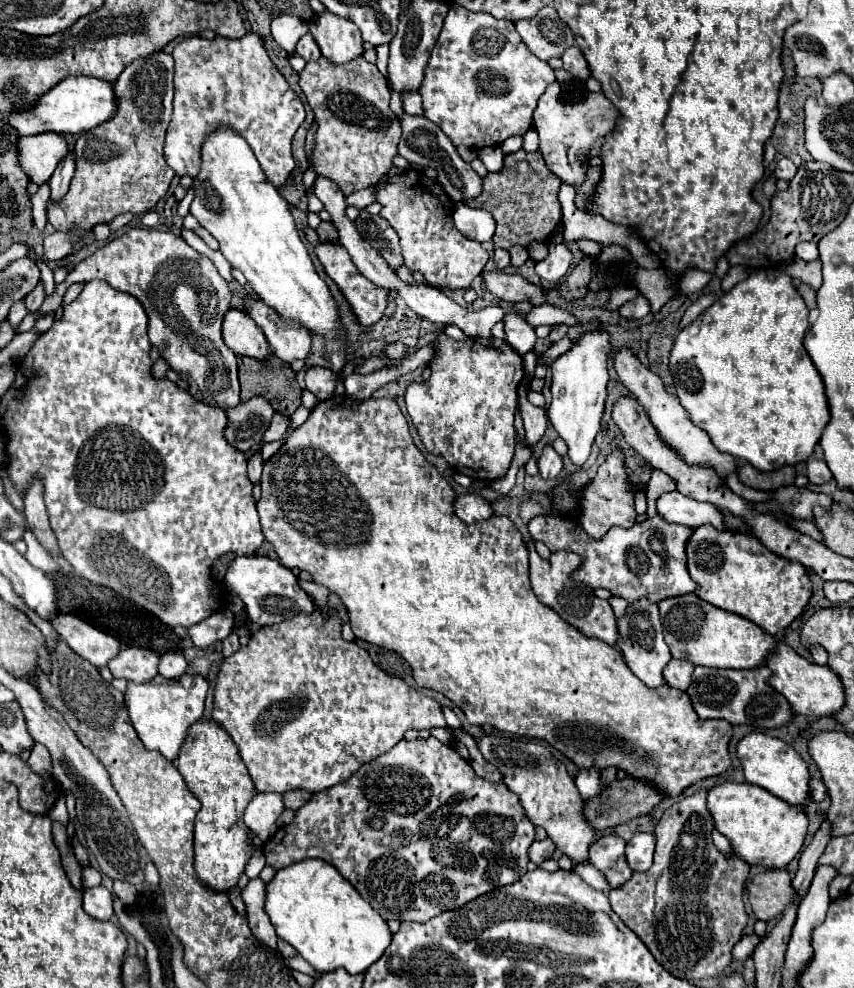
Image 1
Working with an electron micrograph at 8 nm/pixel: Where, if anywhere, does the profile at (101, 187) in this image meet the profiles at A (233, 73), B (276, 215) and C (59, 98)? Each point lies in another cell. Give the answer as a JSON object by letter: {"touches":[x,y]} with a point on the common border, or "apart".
{"A":{"touches":[170,118]},"B":"apart","C":{"touches":[109,115]}}

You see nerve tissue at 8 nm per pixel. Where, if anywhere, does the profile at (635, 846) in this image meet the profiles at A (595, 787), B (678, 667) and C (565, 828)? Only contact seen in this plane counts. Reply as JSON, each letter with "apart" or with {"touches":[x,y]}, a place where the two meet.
{"A":"apart","B":"apart","C":"apart"}

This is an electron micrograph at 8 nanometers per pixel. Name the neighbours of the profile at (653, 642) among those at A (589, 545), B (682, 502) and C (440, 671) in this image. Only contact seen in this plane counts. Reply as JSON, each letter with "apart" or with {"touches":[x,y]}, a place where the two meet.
{"A":{"touches":[644,597]},"B":"apart","C":{"touches":[636,675]}}

